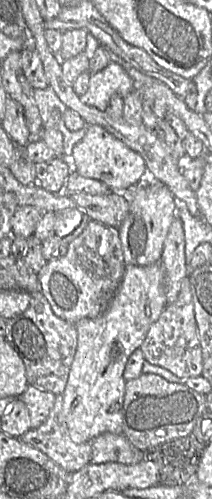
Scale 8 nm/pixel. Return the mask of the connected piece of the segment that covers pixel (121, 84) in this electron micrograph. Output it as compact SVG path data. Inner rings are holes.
M110 62L106 68L91 74L89 88L80 101L99 111L106 111L111 97L115 94L123 98L133 89L134 80L119 62Z

